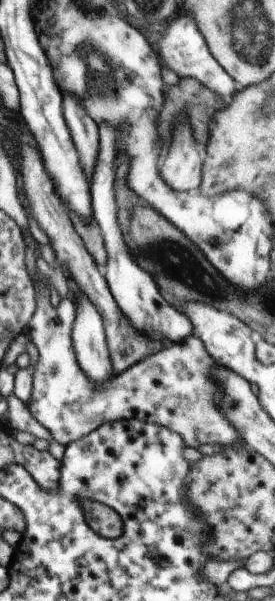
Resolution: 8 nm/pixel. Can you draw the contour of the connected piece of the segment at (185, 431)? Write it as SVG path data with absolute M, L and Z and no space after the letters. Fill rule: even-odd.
M43 243L29 246L25 251L25 265L29 276L35 282L37 303L26 332L29 333L31 341L39 351L33 377L33 393L26 403L26 407L35 416L36 421L39 421L52 434L56 442L67 446L81 437L86 437L103 423L124 418L136 418L170 429L180 435L189 448L197 448L199 445L206 444L220 444L221 446L245 444L237 434L235 427L232 427L232 424L219 410L222 391L215 380L211 379L211 367L216 363L204 347L203 341L194 335L185 337L182 341L172 345L163 346L160 351L150 353L148 357L129 367L126 371L114 375L112 379L104 381L103 384L95 385L95 381L92 381L79 366L73 348L71 329L76 317L76 304L67 298L56 298L52 287L48 285L37 268L36 250L38 249L45 254L48 252L47 246Z

